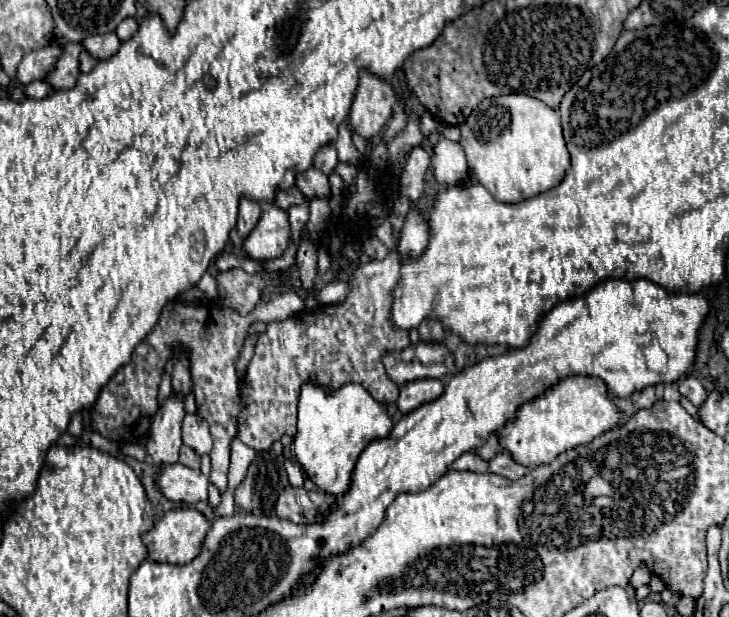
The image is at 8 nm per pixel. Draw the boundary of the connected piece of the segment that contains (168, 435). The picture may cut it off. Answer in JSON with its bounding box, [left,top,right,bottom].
[147,396,183,468]

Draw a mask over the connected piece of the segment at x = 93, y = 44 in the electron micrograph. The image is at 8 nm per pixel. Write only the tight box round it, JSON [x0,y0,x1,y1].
[83,32,119,60]

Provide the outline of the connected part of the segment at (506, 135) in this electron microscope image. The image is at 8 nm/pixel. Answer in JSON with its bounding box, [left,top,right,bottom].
[459,94,571,202]

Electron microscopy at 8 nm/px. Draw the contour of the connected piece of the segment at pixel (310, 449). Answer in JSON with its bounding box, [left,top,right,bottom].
[293,384,393,498]

